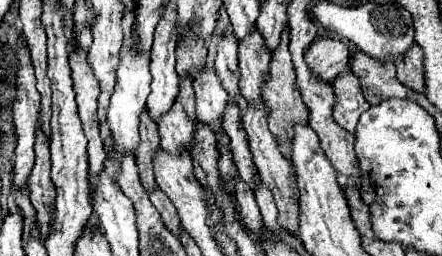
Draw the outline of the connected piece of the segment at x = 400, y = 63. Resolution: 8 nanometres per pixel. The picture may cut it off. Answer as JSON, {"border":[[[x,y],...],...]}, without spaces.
{"border":[[[413,46],[403,58],[395,60],[397,66],[397,78],[403,86],[425,94],[425,74],[423,74],[423,50],[419,46]]]}

